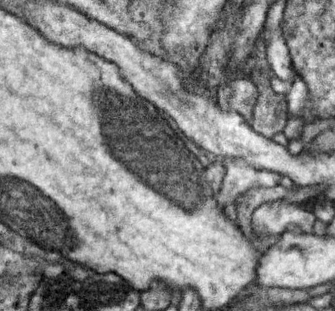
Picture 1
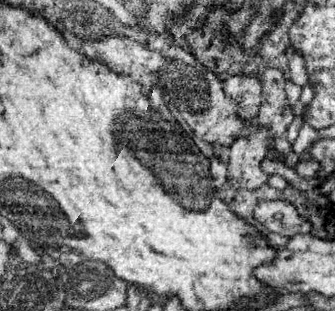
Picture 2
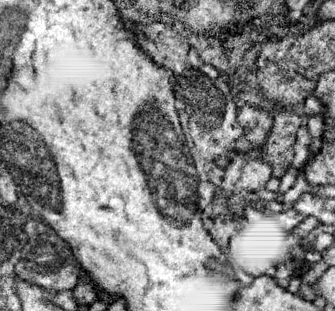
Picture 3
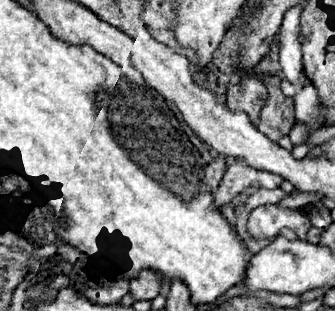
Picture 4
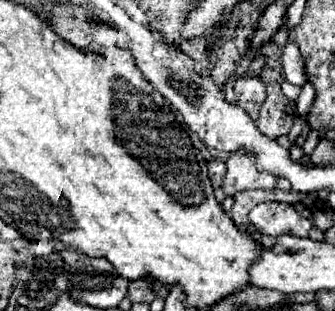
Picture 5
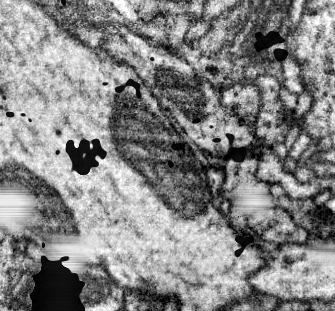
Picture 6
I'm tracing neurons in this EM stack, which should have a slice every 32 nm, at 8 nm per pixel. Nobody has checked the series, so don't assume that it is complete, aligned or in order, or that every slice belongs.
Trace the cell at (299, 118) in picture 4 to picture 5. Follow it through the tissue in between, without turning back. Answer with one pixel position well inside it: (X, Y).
(306, 100)

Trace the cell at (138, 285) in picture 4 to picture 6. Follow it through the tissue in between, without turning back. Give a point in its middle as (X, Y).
(135, 302)

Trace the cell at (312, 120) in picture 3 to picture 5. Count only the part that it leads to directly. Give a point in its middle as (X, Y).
(292, 59)

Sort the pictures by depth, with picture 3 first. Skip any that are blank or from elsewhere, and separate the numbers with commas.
3, 2, 6, 5, 1, 4

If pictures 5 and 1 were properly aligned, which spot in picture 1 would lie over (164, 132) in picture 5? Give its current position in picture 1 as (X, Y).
(159, 141)

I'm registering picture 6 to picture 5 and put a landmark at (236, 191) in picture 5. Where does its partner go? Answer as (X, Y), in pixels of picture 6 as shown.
(233, 199)

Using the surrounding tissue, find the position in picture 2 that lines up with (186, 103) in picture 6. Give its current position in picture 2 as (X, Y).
(189, 96)

